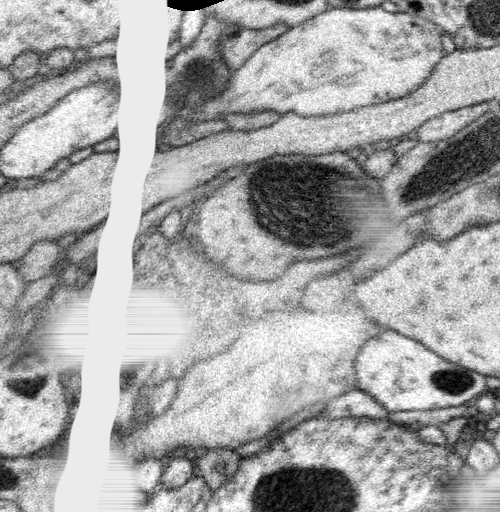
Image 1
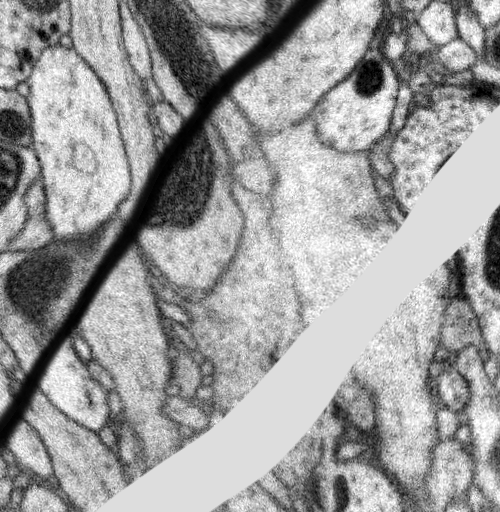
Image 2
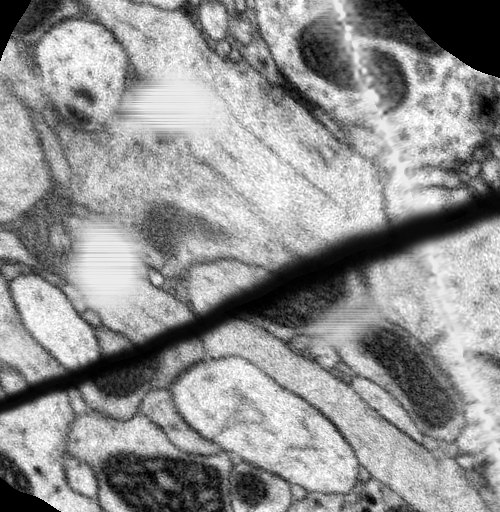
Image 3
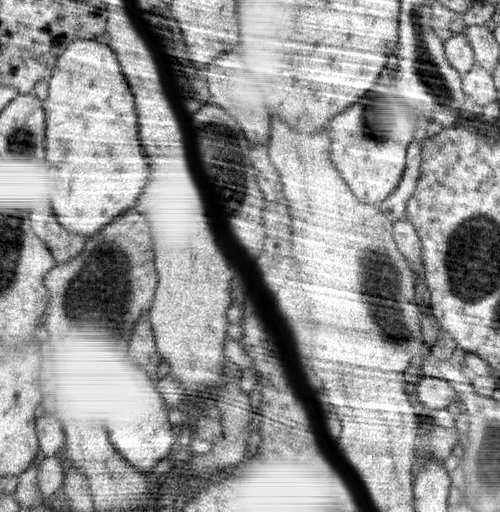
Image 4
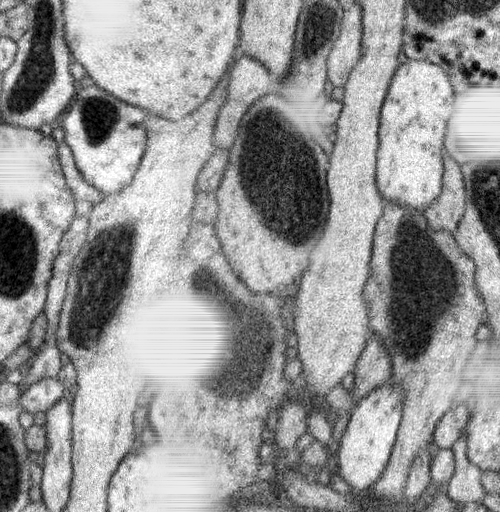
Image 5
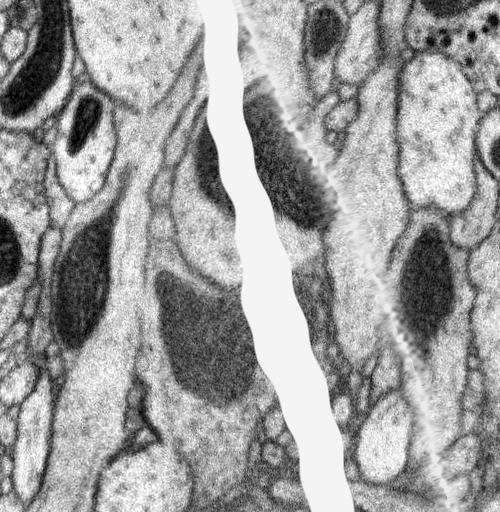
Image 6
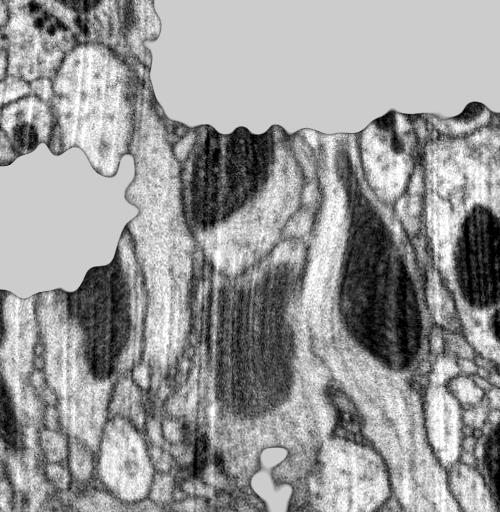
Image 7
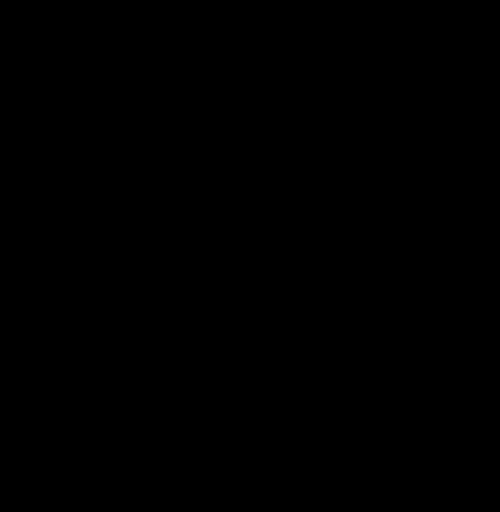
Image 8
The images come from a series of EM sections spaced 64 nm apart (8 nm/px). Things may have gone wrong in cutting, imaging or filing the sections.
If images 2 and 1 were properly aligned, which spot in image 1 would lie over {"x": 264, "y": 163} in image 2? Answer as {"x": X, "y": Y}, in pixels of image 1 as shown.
{"x": 333, "y": 296}

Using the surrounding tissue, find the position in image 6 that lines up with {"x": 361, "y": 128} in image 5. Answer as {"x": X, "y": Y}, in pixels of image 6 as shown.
{"x": 375, "y": 131}

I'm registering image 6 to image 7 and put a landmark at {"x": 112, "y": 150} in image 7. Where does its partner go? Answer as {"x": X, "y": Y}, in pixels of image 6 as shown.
{"x": 415, "y": 166}

